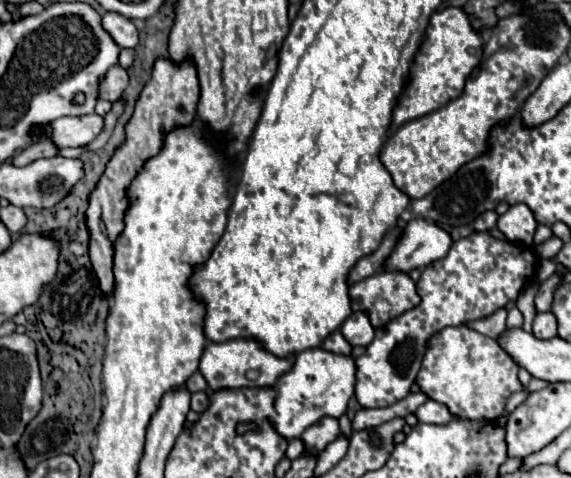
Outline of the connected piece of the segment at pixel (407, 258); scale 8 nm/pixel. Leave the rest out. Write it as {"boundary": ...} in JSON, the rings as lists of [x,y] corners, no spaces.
{"boundary":[[[423,218],[411,220],[395,250],[387,258],[385,268],[403,272],[411,272],[413,268],[425,268],[427,264],[441,260],[449,252],[451,244],[453,240],[449,232],[439,228],[437,224],[431,224]]]}

